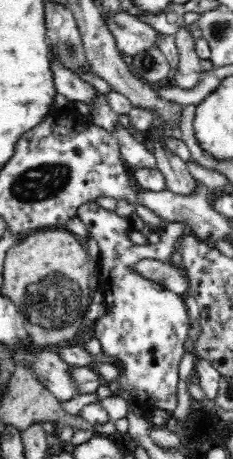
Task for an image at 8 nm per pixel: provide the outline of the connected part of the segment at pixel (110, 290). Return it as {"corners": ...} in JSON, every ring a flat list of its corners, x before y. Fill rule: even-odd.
{"corners":[[96,201,84,203,77,210,76,216,86,225,90,235,97,241,100,249,97,269,99,273,99,295,102,300,105,313,104,316,95,321,95,335,101,343,101,352,105,352,111,358,117,358,119,365,119,377,117,381,107,382,111,395,118,395,121,387,132,393,133,400,144,409,159,408,171,413,177,407,177,383,179,383,179,362,185,352,185,339,189,335,190,319,186,308,186,303,180,294,168,290,165,285,149,281,141,277,131,268,141,259,158,259,163,263,170,263,171,255,176,251,176,245,180,237,185,234,186,224,168,224,161,232,160,241,156,244,137,245,129,238,129,233,133,232,129,217,121,217,115,210,107,210,97,204]]}

